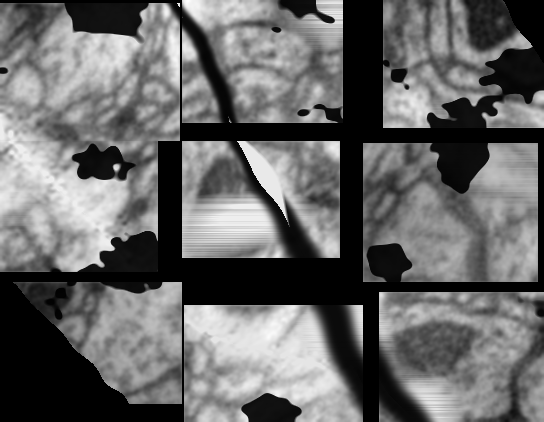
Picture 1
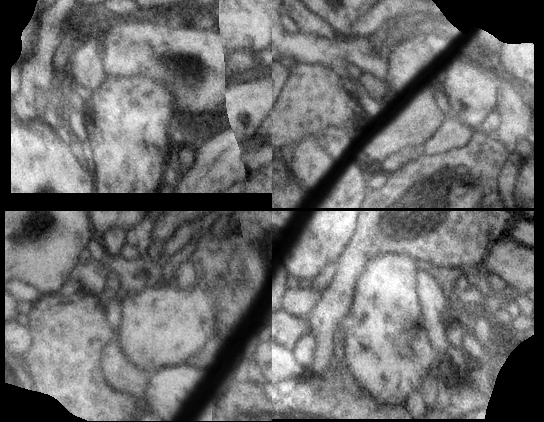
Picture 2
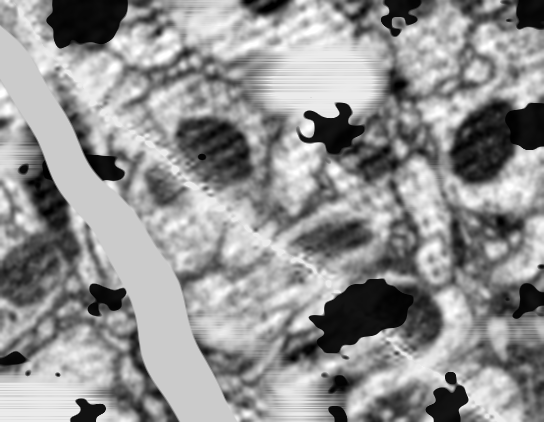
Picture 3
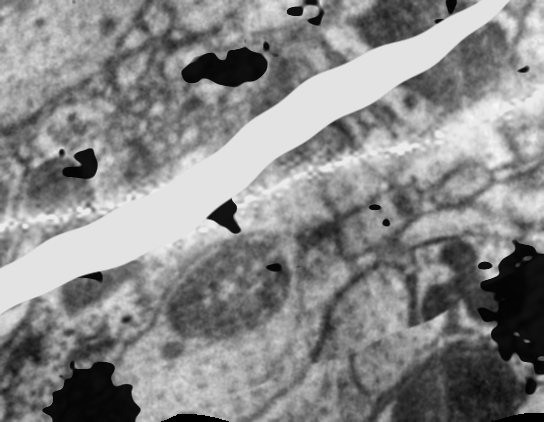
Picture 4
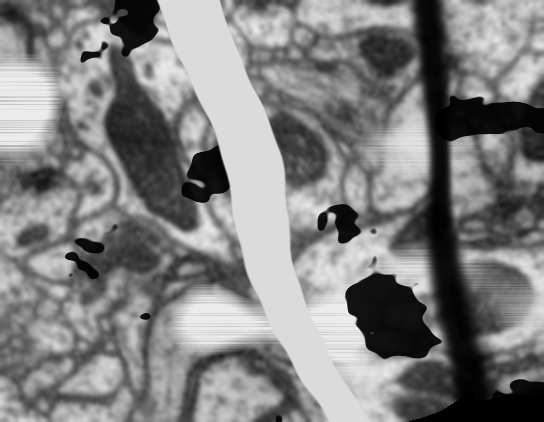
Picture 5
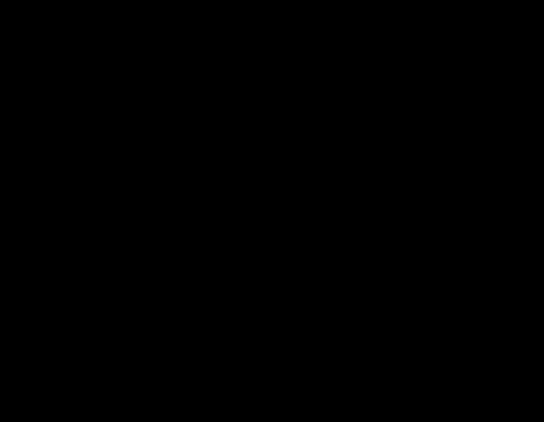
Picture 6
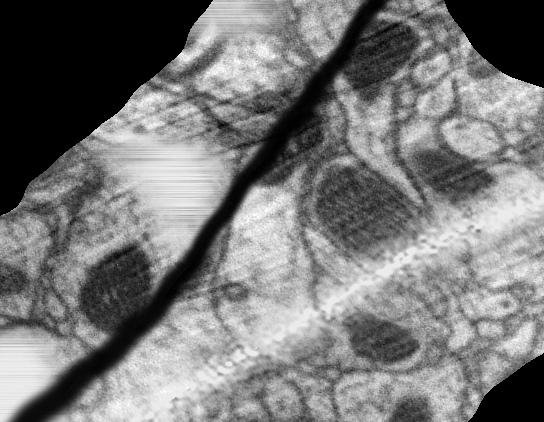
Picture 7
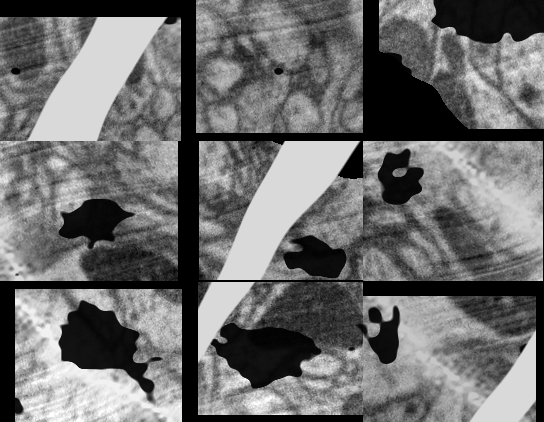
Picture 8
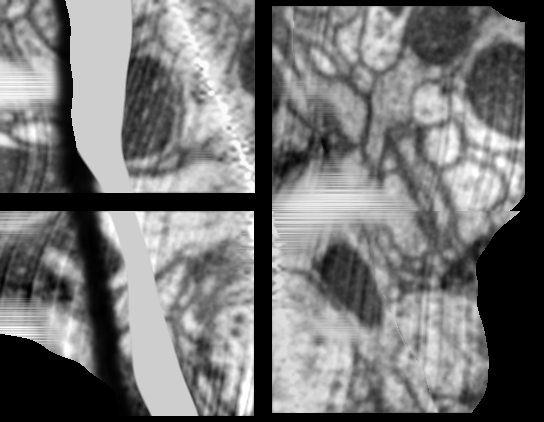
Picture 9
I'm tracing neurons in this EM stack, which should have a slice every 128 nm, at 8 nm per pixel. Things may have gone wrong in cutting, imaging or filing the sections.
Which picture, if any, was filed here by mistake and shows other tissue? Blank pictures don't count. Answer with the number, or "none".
4

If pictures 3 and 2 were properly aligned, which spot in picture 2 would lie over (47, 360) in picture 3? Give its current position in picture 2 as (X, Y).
(420, 124)

